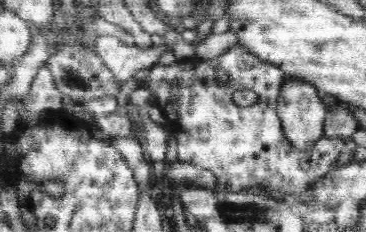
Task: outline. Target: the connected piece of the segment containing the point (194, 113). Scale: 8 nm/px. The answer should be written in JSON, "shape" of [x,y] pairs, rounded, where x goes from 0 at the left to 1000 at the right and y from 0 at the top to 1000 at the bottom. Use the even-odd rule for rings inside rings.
{"shape":[[[645,194],[642,203],[620,211],[609,233],[601,233],[596,250],[577,250],[577,259],[549,259],[549,250],[530,241],[511,220],[495,250],[495,267],[478,267],[459,284],[421,280],[410,297],[410,323],[402,345],[393,358],[385,358],[385,375],[413,397],[418,414],[426,414],[423,453],[429,453],[443,478],[443,491],[459,526],[459,556],[470,565],[478,603],[484,608],[486,690],[530,707],[544,724],[582,746],[587,793],[593,793],[590,819],[601,810],[604,823],[653,828],[672,810],[686,810],[689,802],[719,802],[719,810],[757,810],[757,819],[779,828],[779,836],[790,836],[790,845],[817,845],[817,836],[833,832],[822,828],[822,819],[839,819],[842,828],[850,810],[861,815],[866,793],[888,767],[888,741],[915,741],[915,724],[923,720],[915,716],[915,690],[921,690],[926,655],[943,638],[943,621],[937,621],[937,603],[893,603],[893,595],[872,595],[866,612],[850,621],[847,634],[806,634],[787,608],[787,595],[776,595],[770,526],[760,504],[757,483],[760,392],[768,388],[768,362],[776,336],[779,323],[760,284],[751,284],[746,272],[719,267],[710,250],[702,250],[699,233],[691,233],[689,220]],[[593,319],[615,319],[615,336],[626,336],[623,353],[604,353],[604,336],[593,336]],[[648,388],[691,388],[705,414],[702,440],[686,457],[675,457],[675,466],[658,466],[658,457],[650,457],[637,435],[637,397],[648,397]]]}

